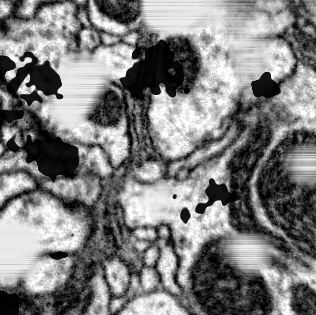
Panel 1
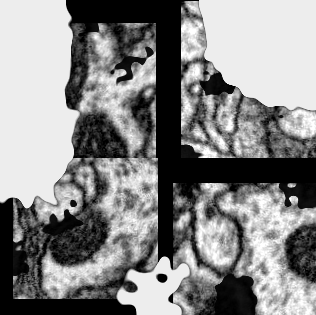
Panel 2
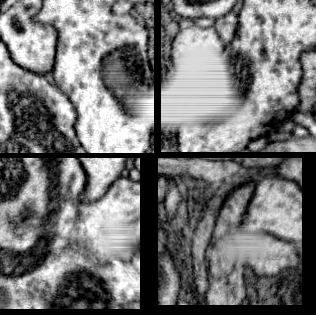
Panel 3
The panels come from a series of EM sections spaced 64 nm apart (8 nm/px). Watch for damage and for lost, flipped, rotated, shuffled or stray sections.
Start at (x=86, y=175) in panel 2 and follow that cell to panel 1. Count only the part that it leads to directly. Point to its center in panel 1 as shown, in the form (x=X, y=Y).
(x=88, y=38)

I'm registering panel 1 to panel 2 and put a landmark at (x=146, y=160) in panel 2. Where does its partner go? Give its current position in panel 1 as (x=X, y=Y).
(x=25, y=19)

